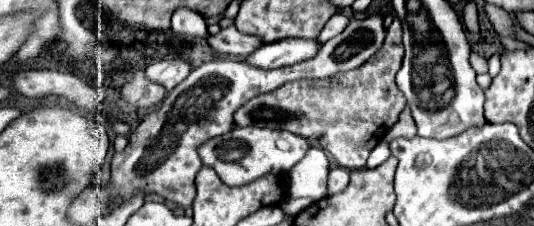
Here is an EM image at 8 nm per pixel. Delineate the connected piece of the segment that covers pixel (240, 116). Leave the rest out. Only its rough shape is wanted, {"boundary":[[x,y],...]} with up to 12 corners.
{"boundary":[[402,26],[364,66],[288,82],[236,110],[236,126],[318,140],[364,168],[406,100]]}

